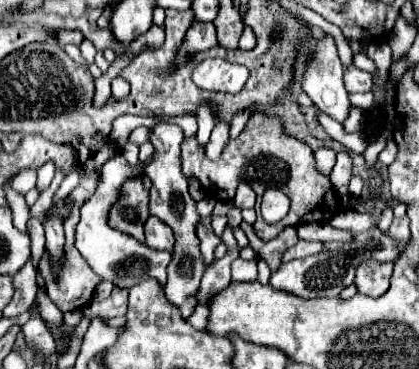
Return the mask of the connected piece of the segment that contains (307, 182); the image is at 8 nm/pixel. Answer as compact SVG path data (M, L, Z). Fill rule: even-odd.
M255 111L251 115L251 119L247 121L245 129L239 133L237 139L227 141L227 147L223 149L223 155L217 161L213 161L205 155L205 149L197 143L195 135L187 137L181 147L181 171L187 179L189 177L199 179L205 195L215 197L217 201L231 201L235 197L237 187L241 183L247 183L257 195L257 205L255 205L257 221L253 227L255 227L257 235L265 241L277 237L281 233L281 229L287 225L329 221L339 209L339 201L333 193L329 177L321 175L315 169L315 159L313 159L311 147L307 143L287 135L283 129L283 123L277 117L265 115L261 111ZM269 187L283 191L291 201L289 215L271 225L261 217L261 211L259 211L261 195Z

